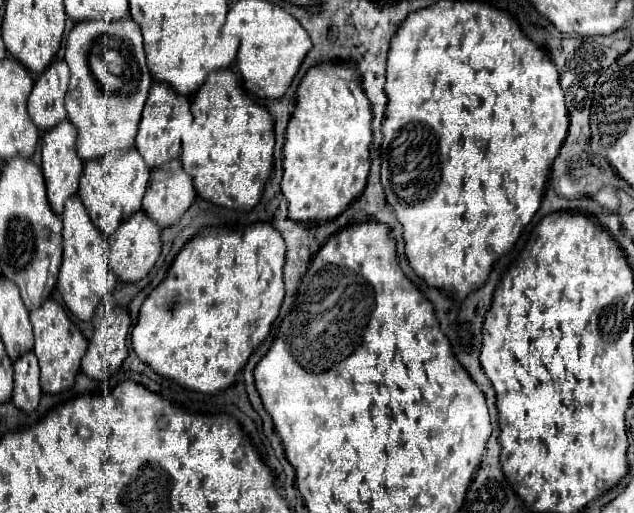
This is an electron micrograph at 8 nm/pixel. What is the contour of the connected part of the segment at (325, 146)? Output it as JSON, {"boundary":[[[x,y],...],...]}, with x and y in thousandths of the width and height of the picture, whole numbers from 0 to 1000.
{"boundary":[[[552,123],[492,131],[473,170],[467,216],[451,251],[445,376],[464,431],[530,427],[577,365],[584,337],[587,209],[571,177],[565,138]]]}

